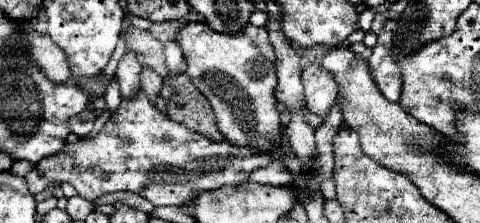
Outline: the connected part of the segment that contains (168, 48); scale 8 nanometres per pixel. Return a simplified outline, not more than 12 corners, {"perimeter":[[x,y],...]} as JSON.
{"perimeter":[[176,40],[164,44],[166,66],[178,74],[178,66],[184,60],[182,48]]}

